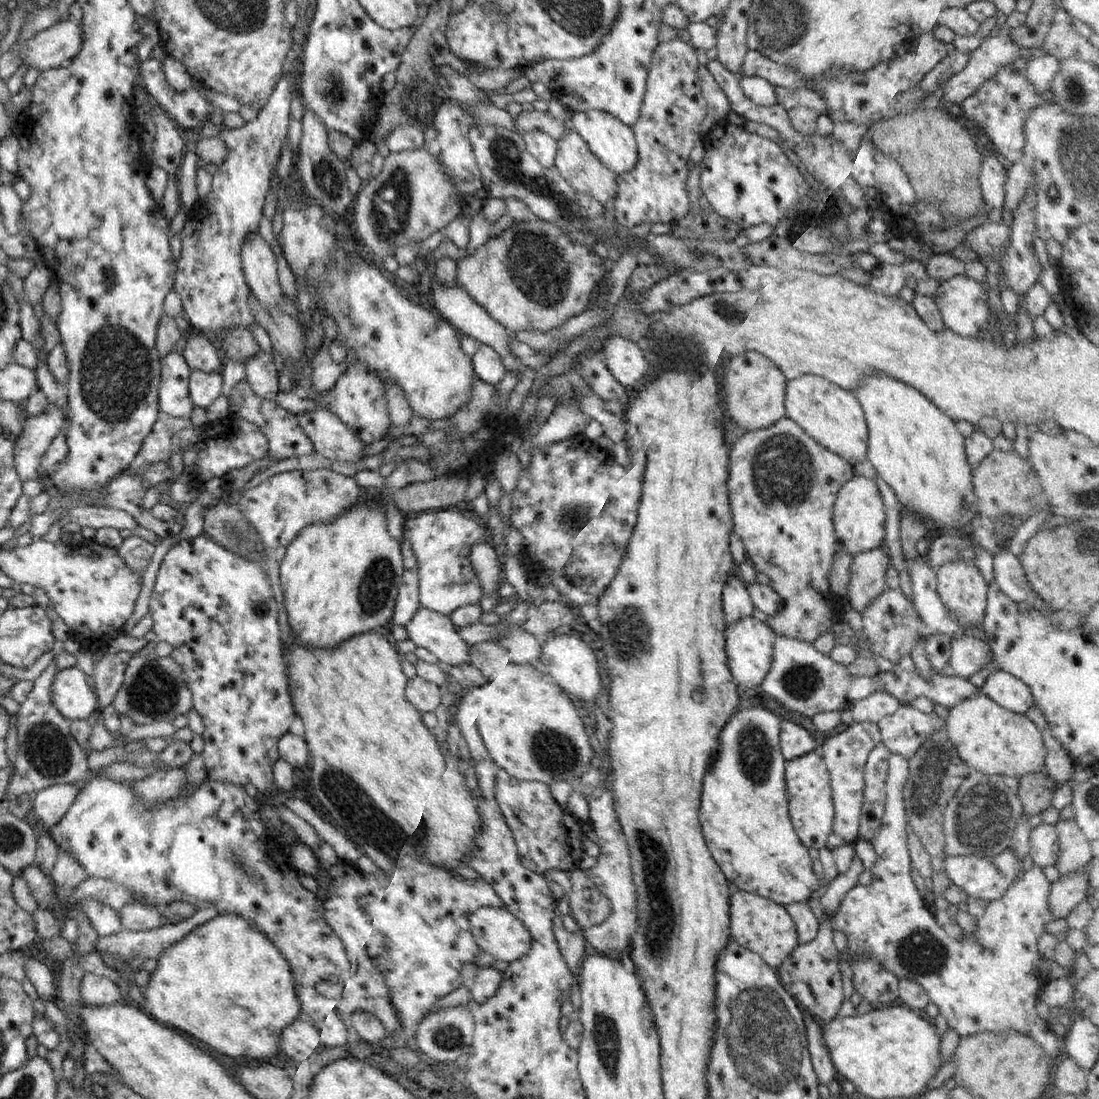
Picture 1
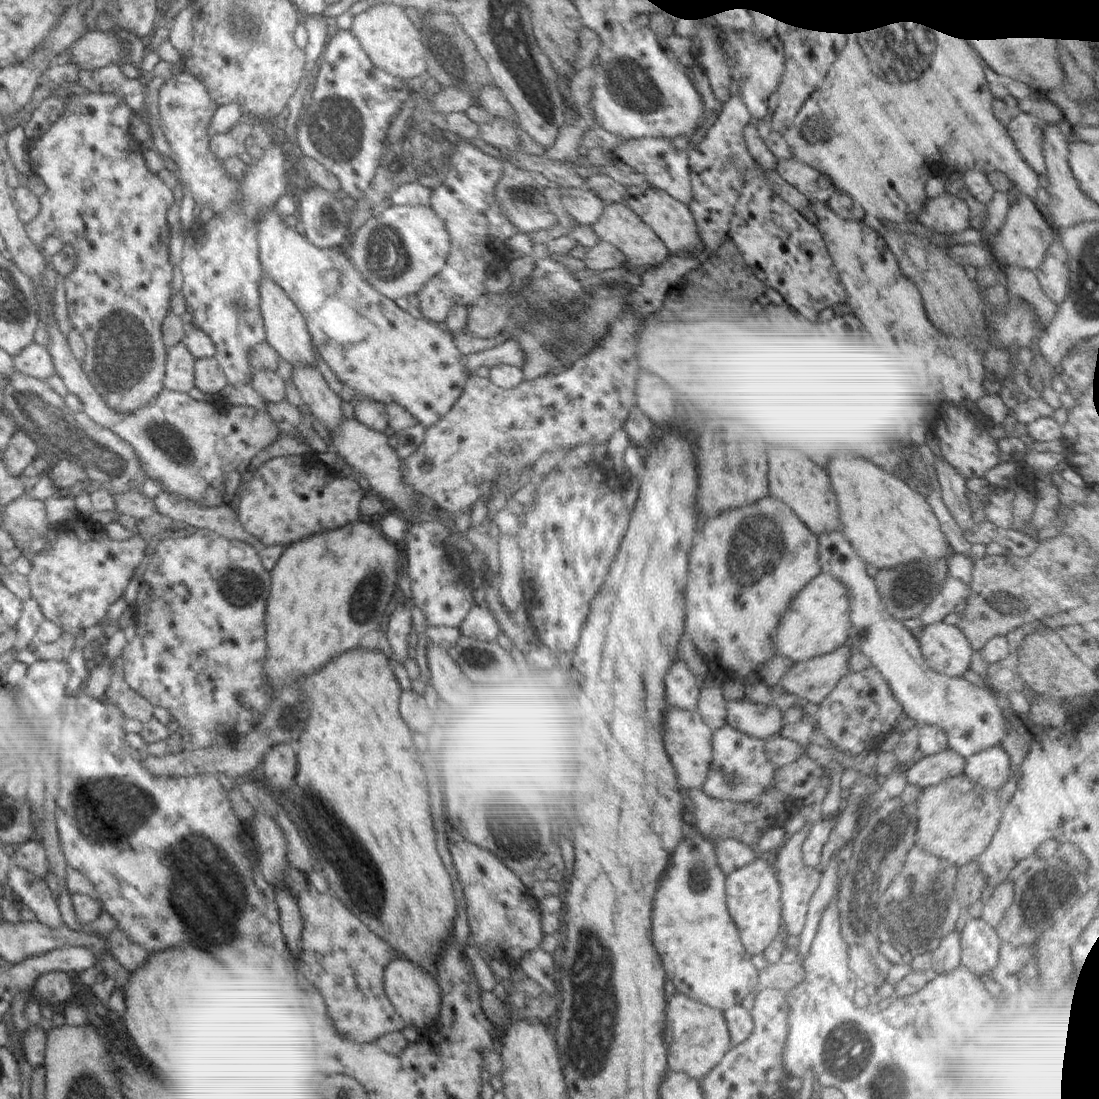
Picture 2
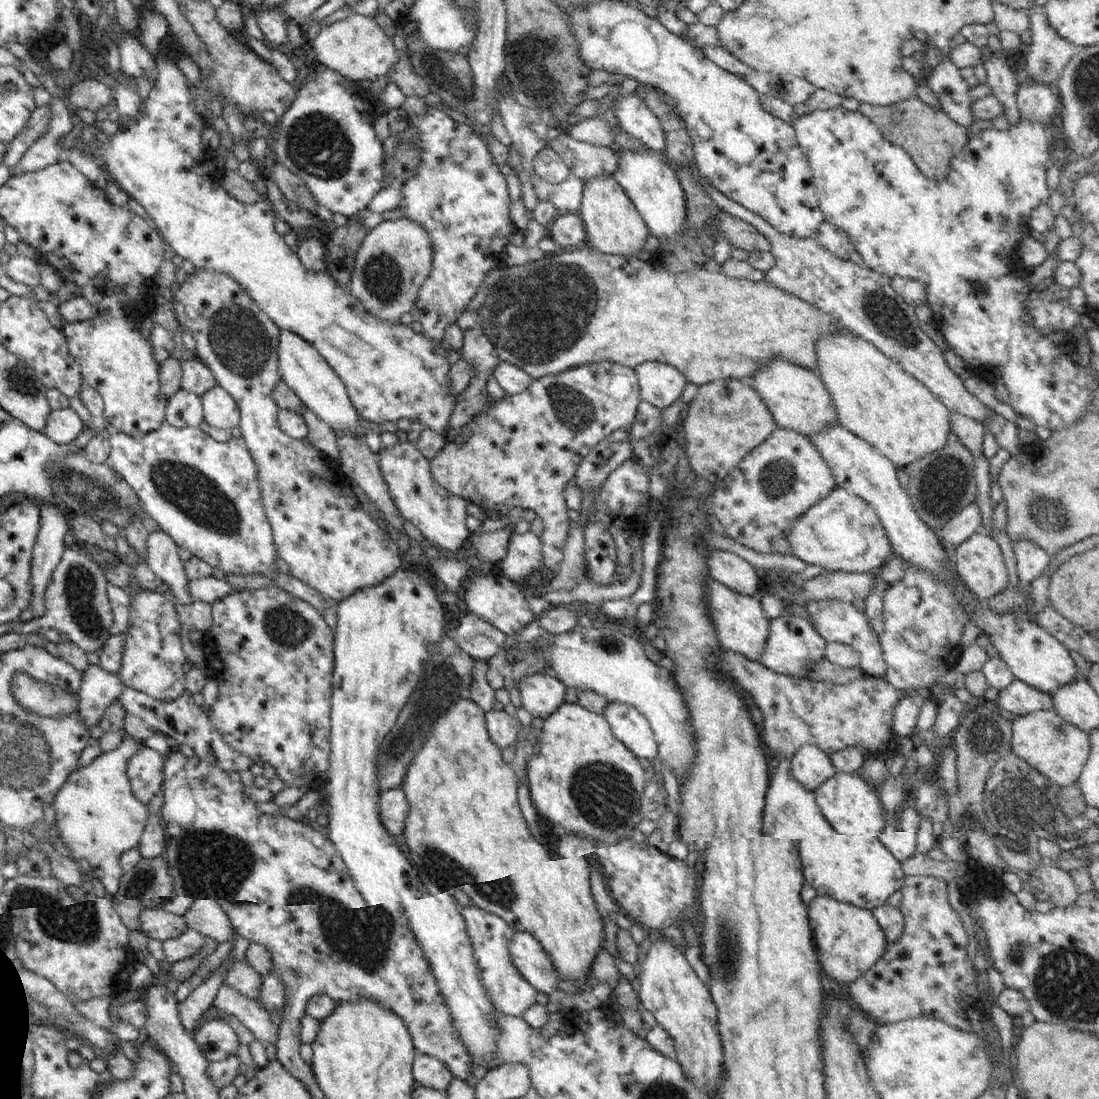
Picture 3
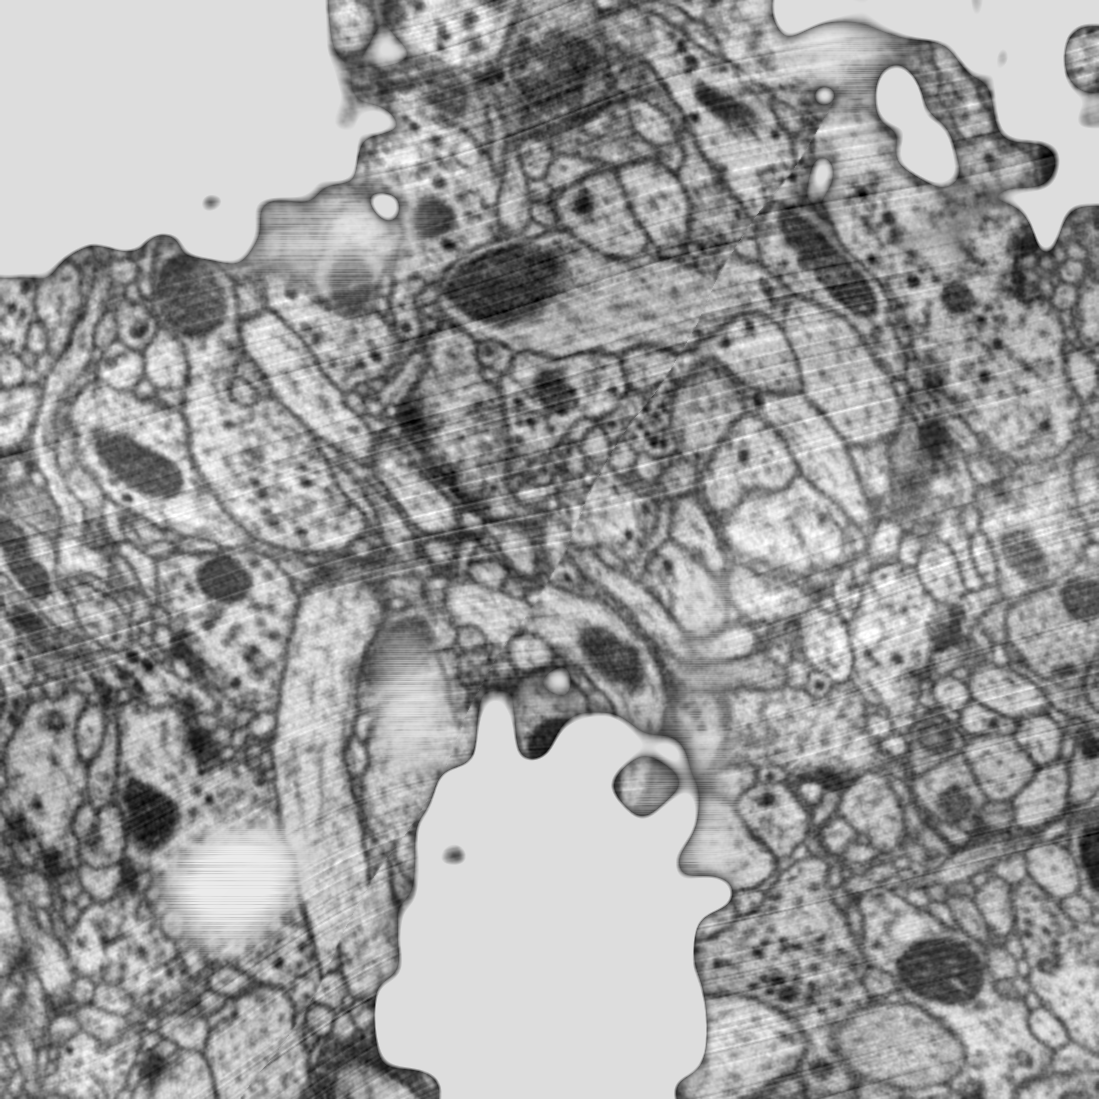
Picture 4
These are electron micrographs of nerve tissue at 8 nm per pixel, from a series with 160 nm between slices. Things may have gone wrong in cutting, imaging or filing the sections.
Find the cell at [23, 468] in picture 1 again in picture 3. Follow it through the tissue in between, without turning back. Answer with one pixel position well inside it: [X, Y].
[51, 545]

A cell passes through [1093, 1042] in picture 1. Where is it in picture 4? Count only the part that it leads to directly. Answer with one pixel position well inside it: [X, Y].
[1050, 1031]

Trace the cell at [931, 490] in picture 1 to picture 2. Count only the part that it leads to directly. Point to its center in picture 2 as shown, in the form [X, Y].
[888, 520]

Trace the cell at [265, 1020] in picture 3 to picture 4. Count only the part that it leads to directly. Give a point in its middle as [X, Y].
[187, 1030]

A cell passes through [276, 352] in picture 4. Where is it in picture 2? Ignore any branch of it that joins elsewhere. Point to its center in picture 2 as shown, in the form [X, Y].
[287, 331]

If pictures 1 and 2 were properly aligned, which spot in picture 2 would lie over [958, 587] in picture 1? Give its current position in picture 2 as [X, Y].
[941, 663]

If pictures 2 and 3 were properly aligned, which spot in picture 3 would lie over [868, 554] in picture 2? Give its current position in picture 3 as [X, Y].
[894, 464]

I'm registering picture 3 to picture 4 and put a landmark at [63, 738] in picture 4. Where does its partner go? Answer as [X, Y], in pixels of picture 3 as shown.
[110, 788]

